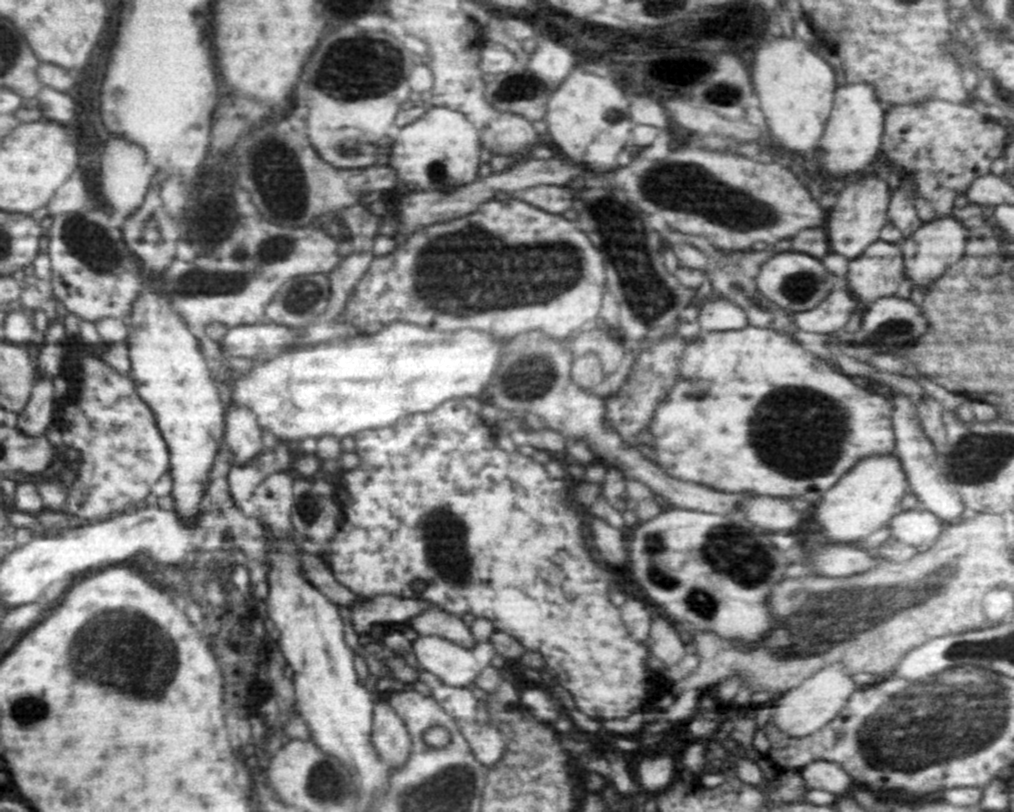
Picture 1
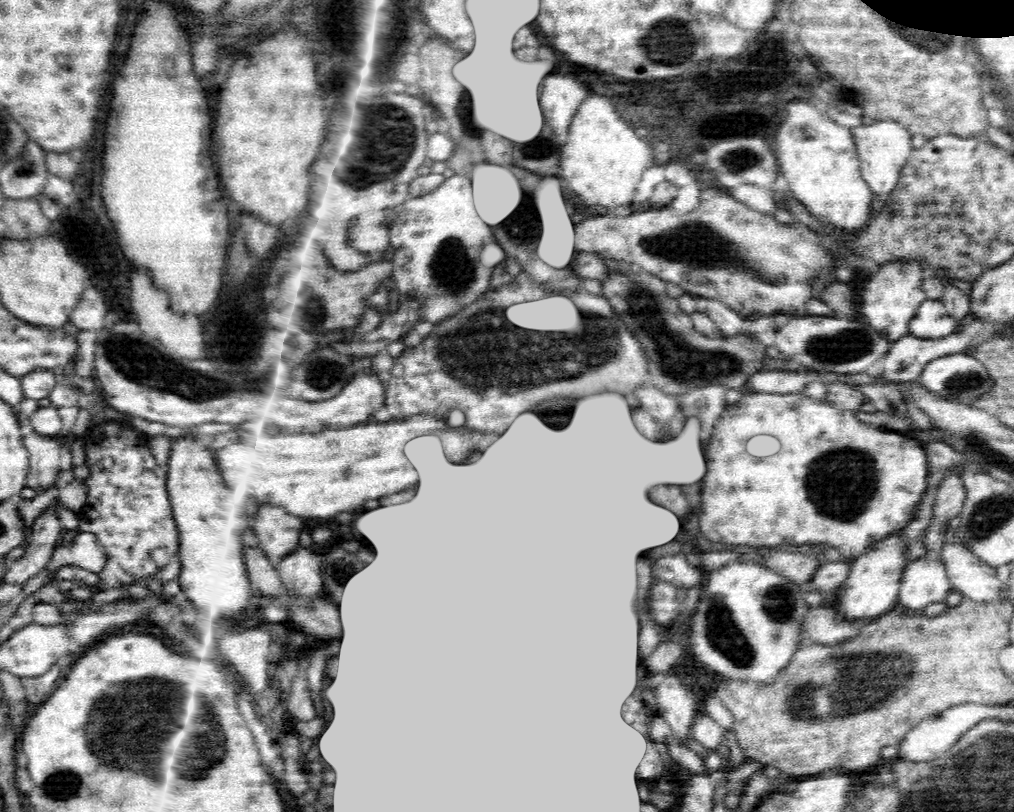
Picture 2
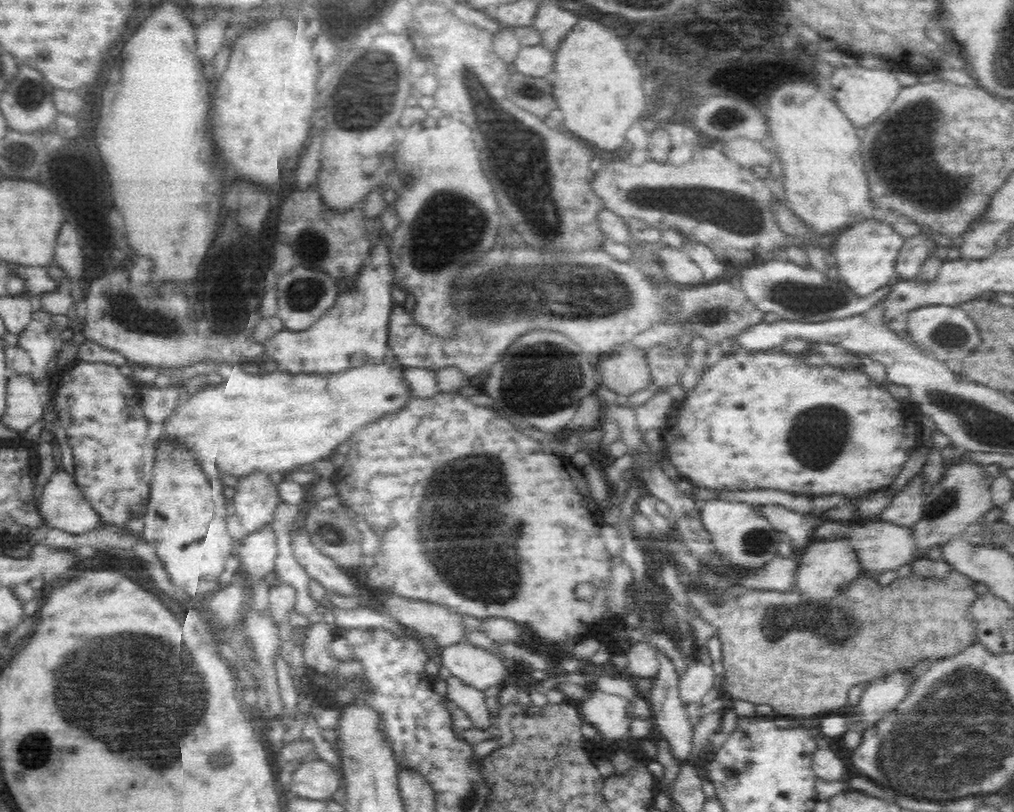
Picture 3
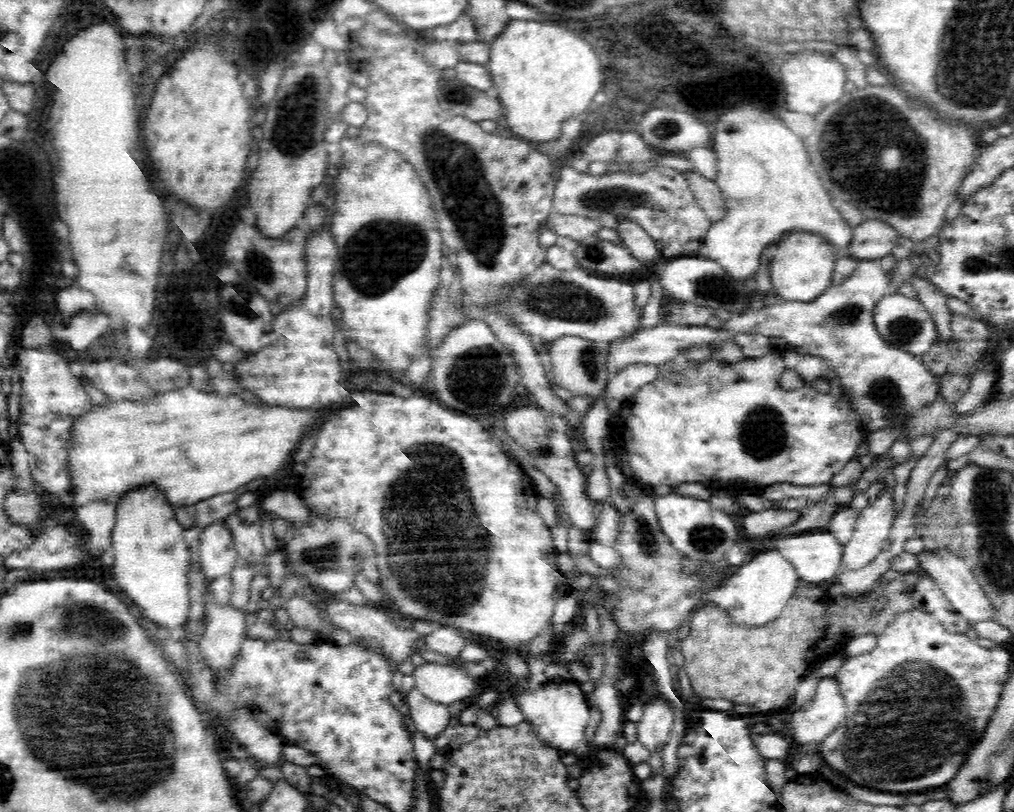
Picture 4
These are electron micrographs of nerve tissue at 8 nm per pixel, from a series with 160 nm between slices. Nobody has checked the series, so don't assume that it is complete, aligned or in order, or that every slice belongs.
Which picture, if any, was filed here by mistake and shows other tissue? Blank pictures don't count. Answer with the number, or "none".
none

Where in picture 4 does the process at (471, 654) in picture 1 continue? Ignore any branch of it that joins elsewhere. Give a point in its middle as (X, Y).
(445, 684)

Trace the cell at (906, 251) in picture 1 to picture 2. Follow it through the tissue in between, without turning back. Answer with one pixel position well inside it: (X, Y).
(1003, 295)

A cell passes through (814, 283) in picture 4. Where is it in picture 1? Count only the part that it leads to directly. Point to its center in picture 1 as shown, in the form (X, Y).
(856, 221)

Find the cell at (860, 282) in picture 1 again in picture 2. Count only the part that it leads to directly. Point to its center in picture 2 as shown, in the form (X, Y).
(932, 322)

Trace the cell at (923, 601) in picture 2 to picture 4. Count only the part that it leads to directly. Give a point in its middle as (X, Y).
(816, 556)

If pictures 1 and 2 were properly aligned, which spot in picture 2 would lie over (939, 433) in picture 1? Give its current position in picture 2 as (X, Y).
(967, 477)

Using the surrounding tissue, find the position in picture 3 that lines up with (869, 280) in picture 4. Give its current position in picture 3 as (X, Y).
(927, 289)

